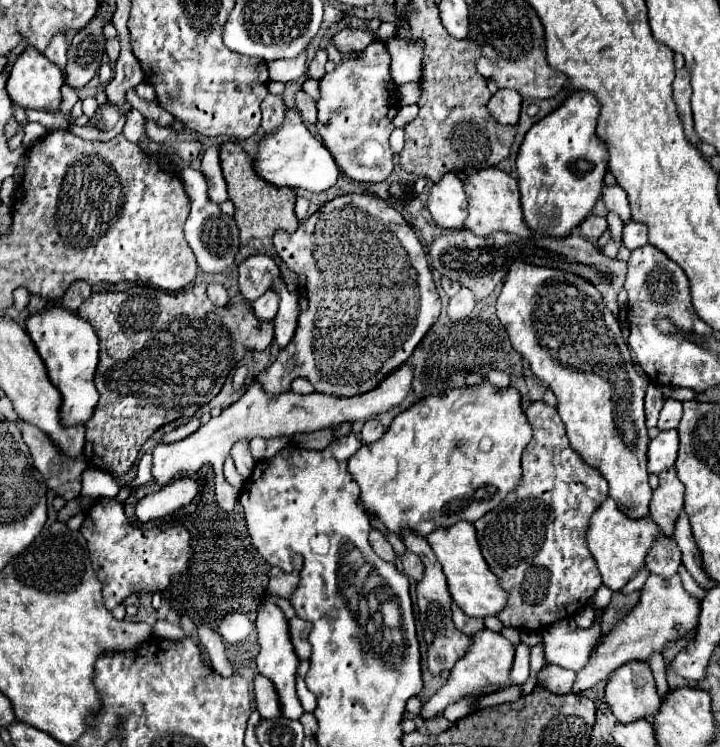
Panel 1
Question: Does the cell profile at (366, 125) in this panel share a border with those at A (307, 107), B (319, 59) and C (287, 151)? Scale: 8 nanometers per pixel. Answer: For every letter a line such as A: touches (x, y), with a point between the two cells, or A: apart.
A: touches (316, 112)
B: touches (327, 56)
C: touches (329, 152)

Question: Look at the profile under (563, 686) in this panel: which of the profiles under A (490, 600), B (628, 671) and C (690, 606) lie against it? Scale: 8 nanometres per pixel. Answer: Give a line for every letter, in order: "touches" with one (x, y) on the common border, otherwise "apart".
A: apart
B: apart
C: touches (573, 683)

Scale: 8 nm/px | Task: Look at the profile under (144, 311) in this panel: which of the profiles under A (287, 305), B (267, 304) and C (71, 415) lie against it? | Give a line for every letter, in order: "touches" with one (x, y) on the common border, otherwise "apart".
A: touches (272, 330)
B: touches (256, 317)
C: touches (96, 365)

